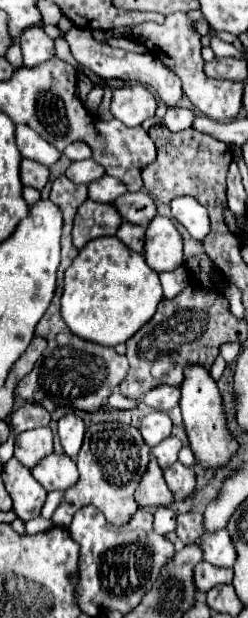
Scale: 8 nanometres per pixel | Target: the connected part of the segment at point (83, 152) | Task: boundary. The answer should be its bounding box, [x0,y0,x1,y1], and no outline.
[64,143,92,161]

